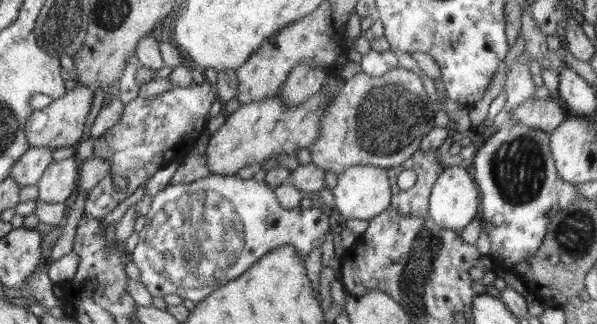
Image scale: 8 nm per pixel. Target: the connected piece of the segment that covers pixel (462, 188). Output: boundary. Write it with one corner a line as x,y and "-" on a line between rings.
449,166
441,171
438,179
434,182
429,200
428,217
441,228
449,228
458,235
463,228
469,226
469,222
480,217
479,190
474,181
471,171
460,166

